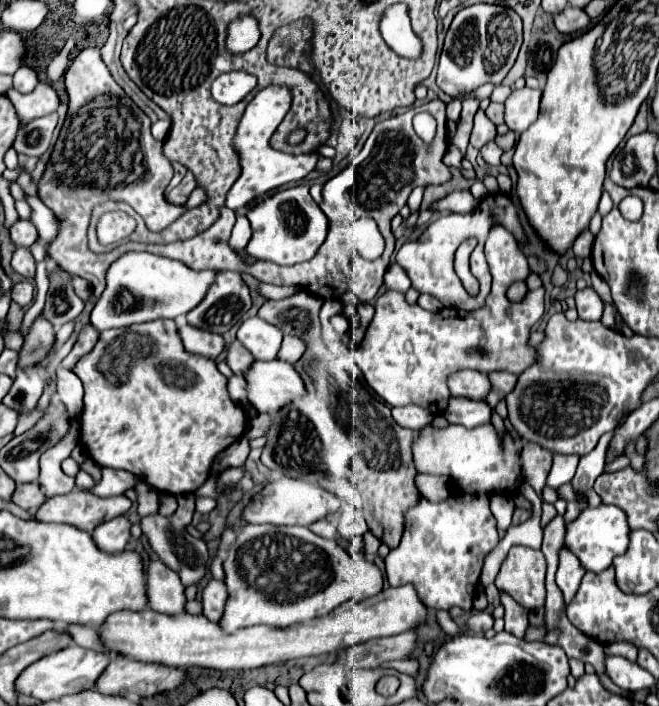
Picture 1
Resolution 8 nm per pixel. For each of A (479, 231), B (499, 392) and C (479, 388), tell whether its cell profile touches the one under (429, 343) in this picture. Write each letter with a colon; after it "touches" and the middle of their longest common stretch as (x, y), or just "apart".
A: touches (503, 226)
B: touches (504, 370)
C: touches (459, 371)

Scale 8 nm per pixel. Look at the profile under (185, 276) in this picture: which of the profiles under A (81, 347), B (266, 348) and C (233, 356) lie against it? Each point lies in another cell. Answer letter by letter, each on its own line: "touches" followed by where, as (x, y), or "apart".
A: touches (95, 327)
B: apart
C: apart

